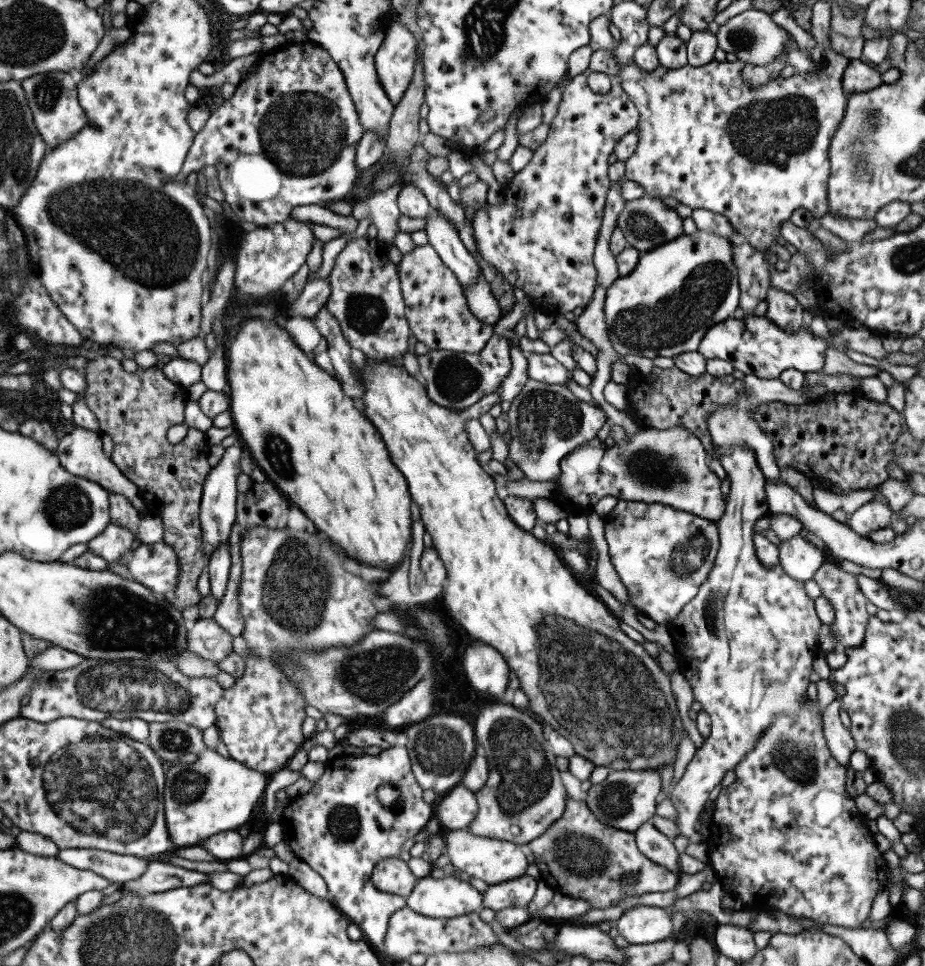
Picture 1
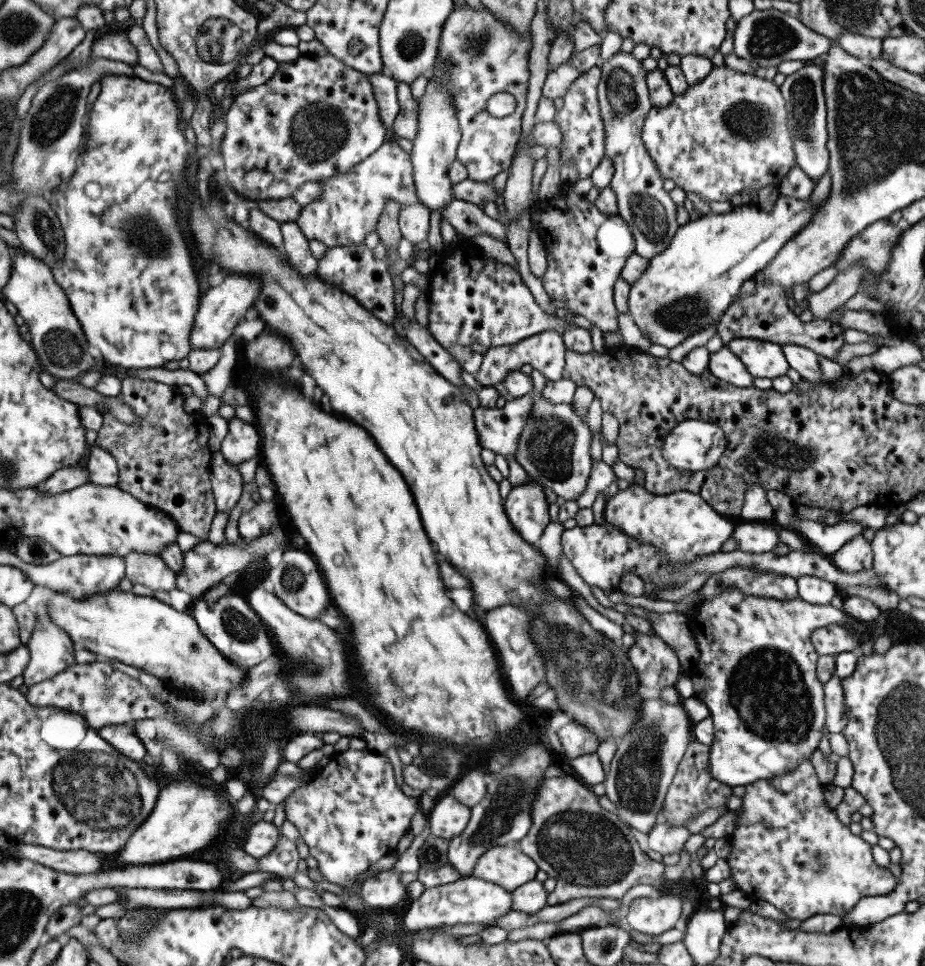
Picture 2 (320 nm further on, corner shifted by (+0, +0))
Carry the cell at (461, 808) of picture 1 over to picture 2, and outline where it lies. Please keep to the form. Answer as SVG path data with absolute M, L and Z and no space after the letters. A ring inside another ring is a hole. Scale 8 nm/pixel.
M451 794L435 800L426 815L427 830L433 837L450 840L458 836L467 825L470 808L457 802Z

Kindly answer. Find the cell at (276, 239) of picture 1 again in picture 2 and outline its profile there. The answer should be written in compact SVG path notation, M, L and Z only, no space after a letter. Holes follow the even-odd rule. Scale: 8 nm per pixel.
M227 275L219 286L209 288L200 296L197 312L195 313L191 330L189 331L189 347L191 349L219 349L232 333L233 327L239 318L251 308L256 301L261 288L259 279L245 275Z

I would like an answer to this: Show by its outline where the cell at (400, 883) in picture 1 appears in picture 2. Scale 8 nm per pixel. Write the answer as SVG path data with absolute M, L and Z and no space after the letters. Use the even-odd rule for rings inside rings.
M392 869L366 878L358 894L366 906L380 910L389 910L399 900L407 898L405 887L399 883L399 874Z

